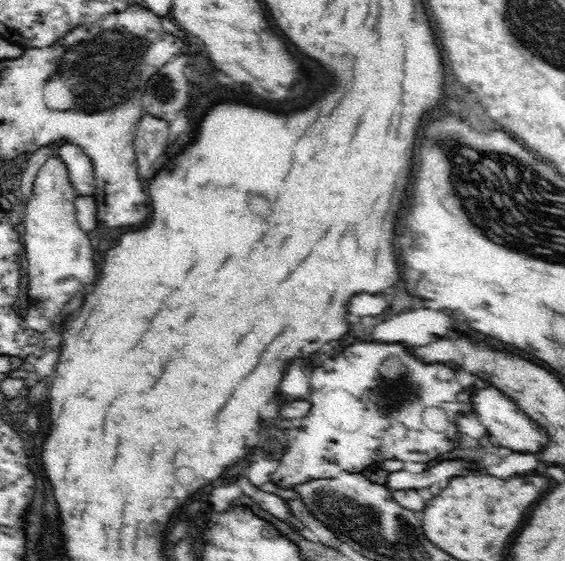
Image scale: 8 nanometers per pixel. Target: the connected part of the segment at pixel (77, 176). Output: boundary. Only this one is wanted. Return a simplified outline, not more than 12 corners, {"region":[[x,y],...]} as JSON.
{"region":[[66,141],[58,154],[77,194],[93,196],[93,164],[79,146]]}

